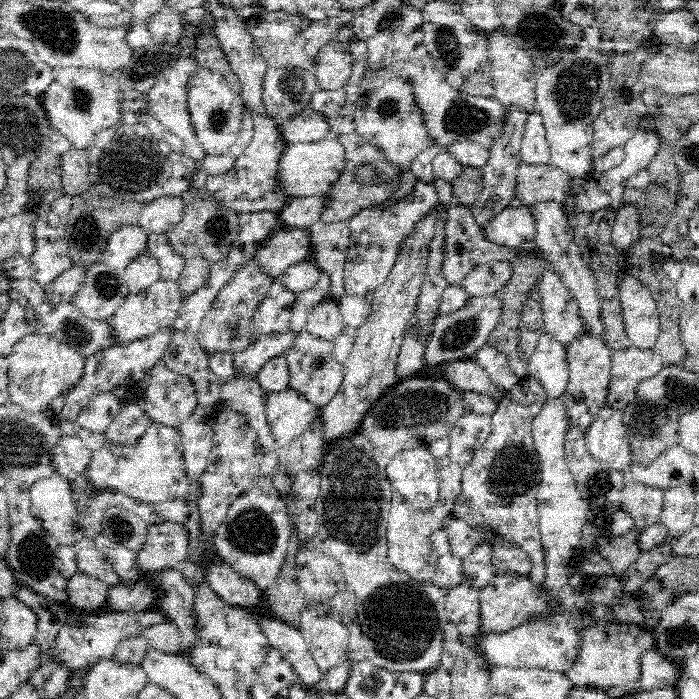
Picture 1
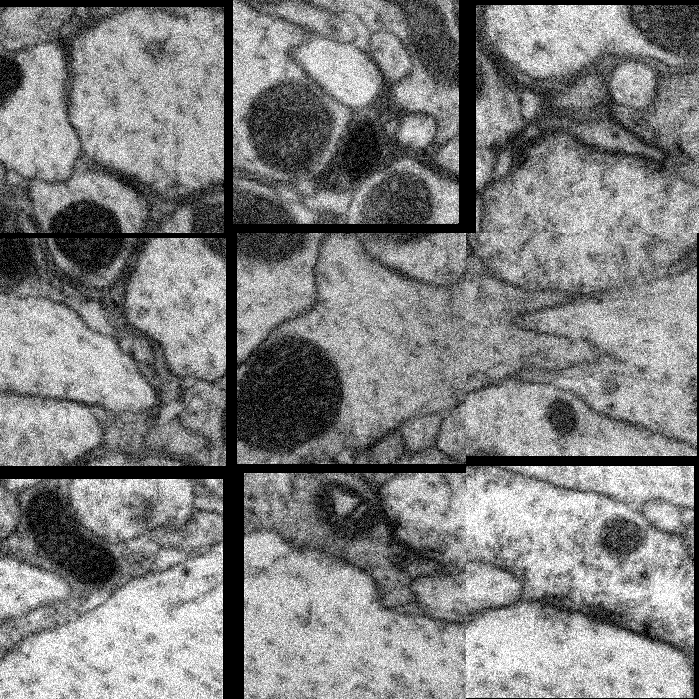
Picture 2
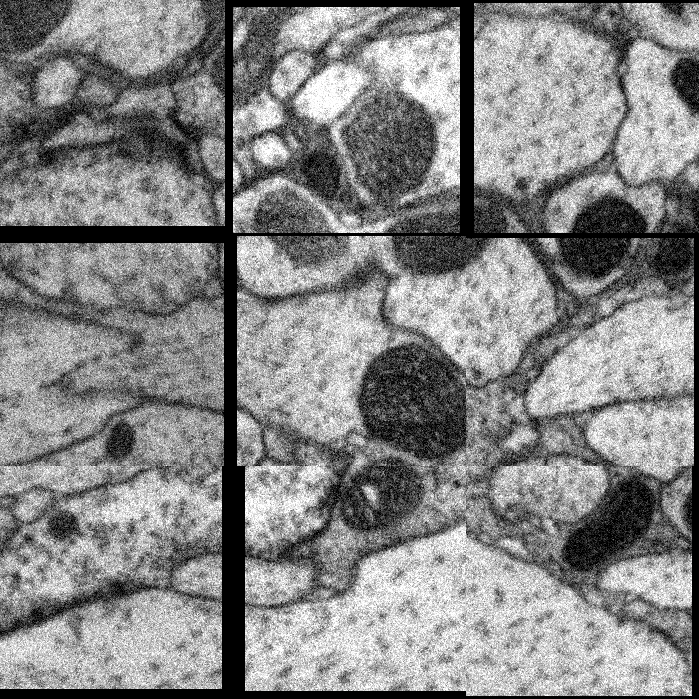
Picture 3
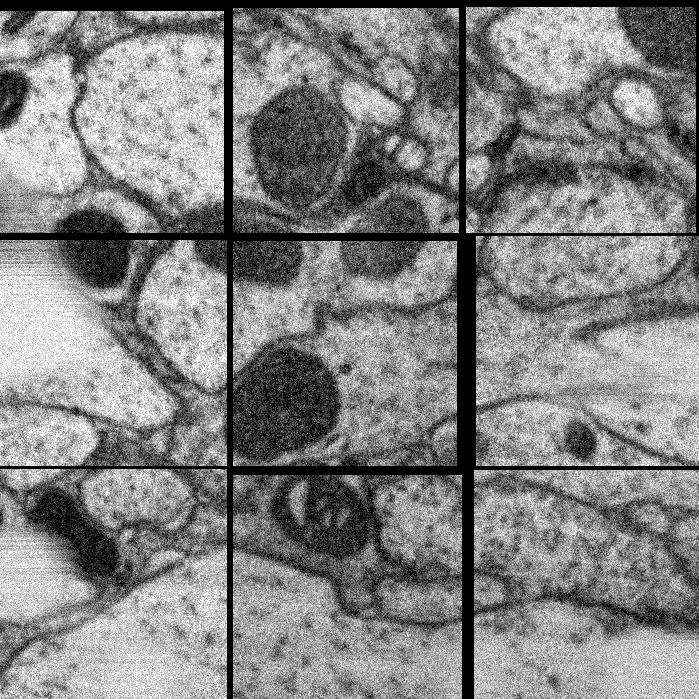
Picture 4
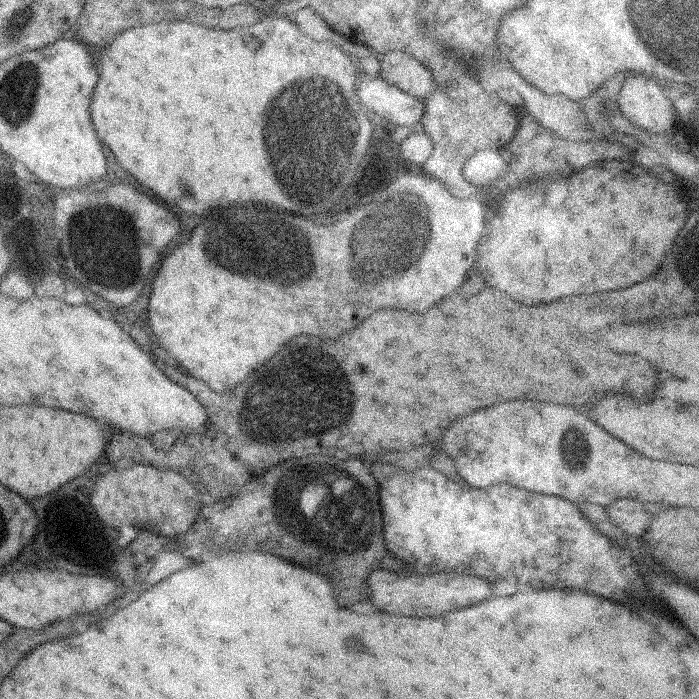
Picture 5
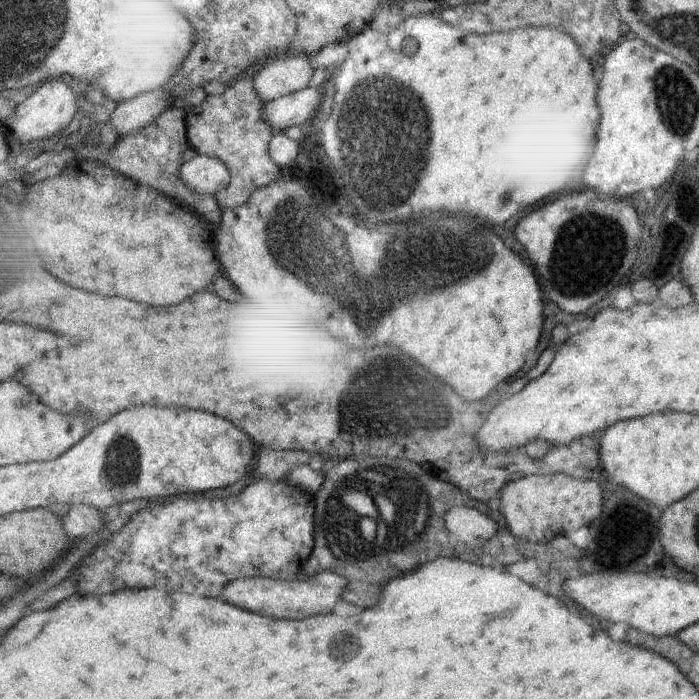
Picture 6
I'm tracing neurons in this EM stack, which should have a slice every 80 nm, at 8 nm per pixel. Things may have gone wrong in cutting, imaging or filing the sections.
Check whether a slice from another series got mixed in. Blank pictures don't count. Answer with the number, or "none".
1

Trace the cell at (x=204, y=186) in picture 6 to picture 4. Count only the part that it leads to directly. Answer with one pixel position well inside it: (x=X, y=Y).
(x=473, y=172)

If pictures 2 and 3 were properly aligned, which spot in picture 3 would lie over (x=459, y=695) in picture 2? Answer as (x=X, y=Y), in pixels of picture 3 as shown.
(x=260, y=680)

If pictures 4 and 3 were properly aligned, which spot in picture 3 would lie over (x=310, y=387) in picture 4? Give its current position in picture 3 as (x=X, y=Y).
(x=382, y=383)

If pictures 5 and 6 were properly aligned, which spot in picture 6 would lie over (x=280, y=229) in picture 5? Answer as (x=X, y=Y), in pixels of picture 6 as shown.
(x=418, y=229)

